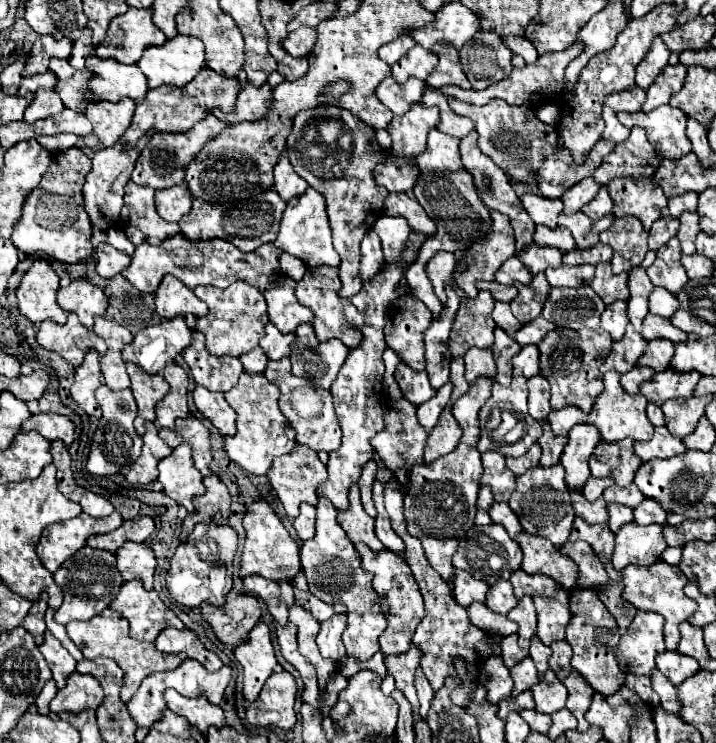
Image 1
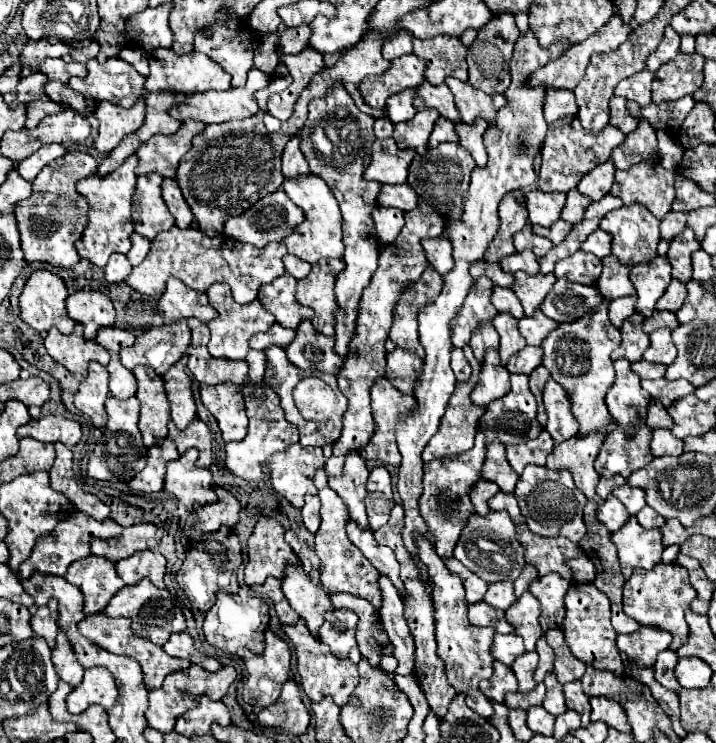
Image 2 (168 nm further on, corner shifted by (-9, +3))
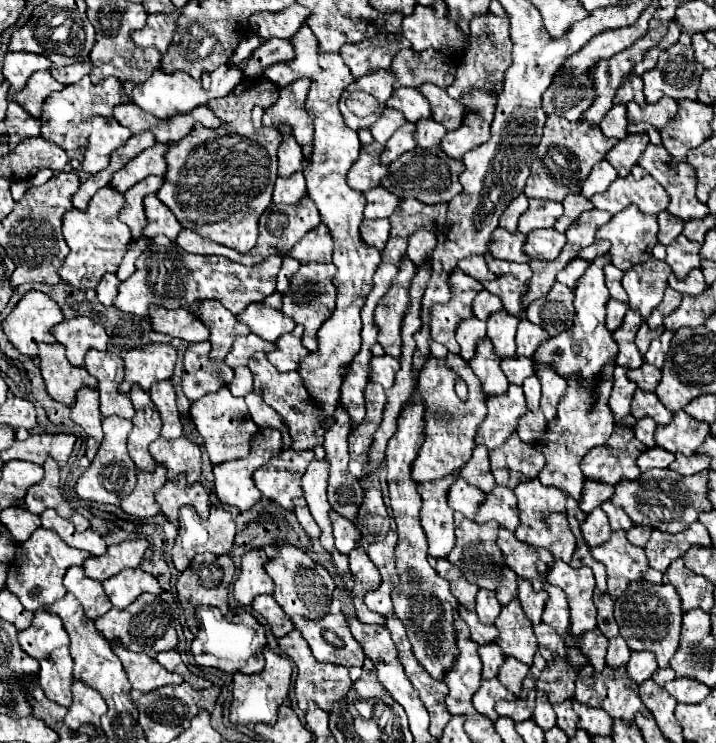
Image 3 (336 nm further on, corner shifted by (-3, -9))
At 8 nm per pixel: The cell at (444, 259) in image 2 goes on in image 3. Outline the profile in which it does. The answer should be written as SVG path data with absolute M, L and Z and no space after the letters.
M416 230L410 236L408 242L408 258L416 264L416 266L426 266L430 260L430 252L434 252L434 244L436 244L436 234L430 230Z

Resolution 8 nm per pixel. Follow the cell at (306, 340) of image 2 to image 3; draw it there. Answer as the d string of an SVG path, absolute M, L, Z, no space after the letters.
M298 324L292 332L284 334L278 338L276 342L276 350L268 354L270 362L280 370L280 372L292 372L300 368L300 362L310 354L308 348L304 348L302 344L302 326Z

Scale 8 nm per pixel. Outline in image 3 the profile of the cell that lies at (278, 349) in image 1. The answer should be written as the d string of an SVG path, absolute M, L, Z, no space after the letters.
M248 334L248 336L242 336L242 338L234 340L234 346L232 346L232 350L228 352L228 356L226 356L226 364L228 364L230 368L246 366L248 360L250 360L250 356L252 356L254 352L260 352L260 350L262 350L262 352L274 352L274 348L276 348L276 344L266 342L266 340L262 340L260 336L256 336L256 334Z

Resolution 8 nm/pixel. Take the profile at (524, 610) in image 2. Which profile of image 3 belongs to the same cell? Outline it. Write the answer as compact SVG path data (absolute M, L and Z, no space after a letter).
M516 598L502 608L500 616L496 618L496 628L500 630L496 644L502 648L502 652L530 666L534 654L538 652L538 642L532 632L532 624Z

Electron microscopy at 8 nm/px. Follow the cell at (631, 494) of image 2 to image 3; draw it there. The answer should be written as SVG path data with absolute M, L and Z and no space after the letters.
M610 500L604 502L600 508L608 514L608 520L610 520L612 530L630 530L634 526L634 522L626 516L626 512L622 512L622 508L614 506Z

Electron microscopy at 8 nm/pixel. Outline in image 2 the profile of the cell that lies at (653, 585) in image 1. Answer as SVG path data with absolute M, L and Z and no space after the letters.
M658 564L652 572L636 568L636 572L624 584L624 614L634 618L642 626L654 626L658 630L672 634L670 650L678 650L684 640L688 640L688 624L684 620L684 610L696 598L690 586L688 572L676 564Z

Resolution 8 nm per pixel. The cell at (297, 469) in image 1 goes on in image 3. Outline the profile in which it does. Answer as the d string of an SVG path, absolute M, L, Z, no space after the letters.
M282 450L254 472L254 482L266 498L278 502L286 510L294 510L294 498L302 496L302 474L312 460L312 450Z

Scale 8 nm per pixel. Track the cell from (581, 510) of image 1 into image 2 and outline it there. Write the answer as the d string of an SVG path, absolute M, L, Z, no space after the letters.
M616 422L608 424L602 430L590 434L576 434L572 440L556 444L554 450L548 454L546 468L568 470L574 478L576 488L580 488L580 492L584 492L586 498L592 498L596 500L596 504L602 504L604 500L596 496L596 484L600 476L594 470L594 460L596 460L596 452L600 452L600 444L614 428Z

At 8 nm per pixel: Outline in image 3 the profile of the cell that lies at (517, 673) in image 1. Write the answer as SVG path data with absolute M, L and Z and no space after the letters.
M510 656L510 658L506 658L504 664L500 666L498 680L500 680L514 696L520 696L520 692L522 692L522 680L526 678L526 672L528 672L528 666Z

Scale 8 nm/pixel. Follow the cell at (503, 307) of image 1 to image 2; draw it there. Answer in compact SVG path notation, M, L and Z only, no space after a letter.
M494 286L492 304L494 304L494 308L498 312L512 312L512 316L516 316L516 318L522 318L524 316L522 304L520 304L520 300L516 300L516 294L510 288Z

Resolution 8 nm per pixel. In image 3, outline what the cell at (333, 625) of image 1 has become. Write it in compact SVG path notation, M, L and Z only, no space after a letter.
M328 614L316 622L294 618L294 624L318 660L342 664L346 668L362 666L362 646L354 640L344 614Z

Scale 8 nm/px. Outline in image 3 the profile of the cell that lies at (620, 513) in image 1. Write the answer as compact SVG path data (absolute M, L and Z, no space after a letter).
M594 508L594 512L588 514L588 518L582 522L580 528L590 546L600 546L612 536L610 522L606 520L606 512L602 512L602 508Z

